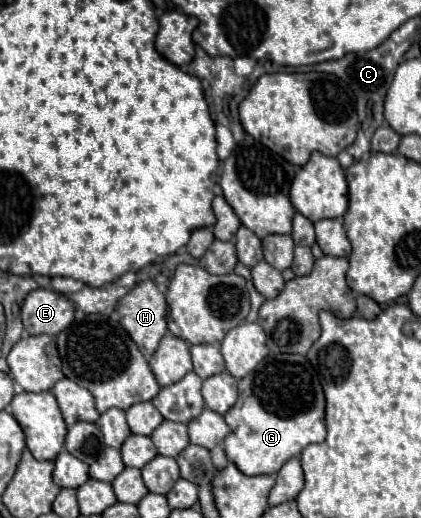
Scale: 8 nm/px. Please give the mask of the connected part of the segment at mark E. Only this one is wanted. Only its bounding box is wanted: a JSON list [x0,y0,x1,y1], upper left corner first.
[22,288,74,336]

